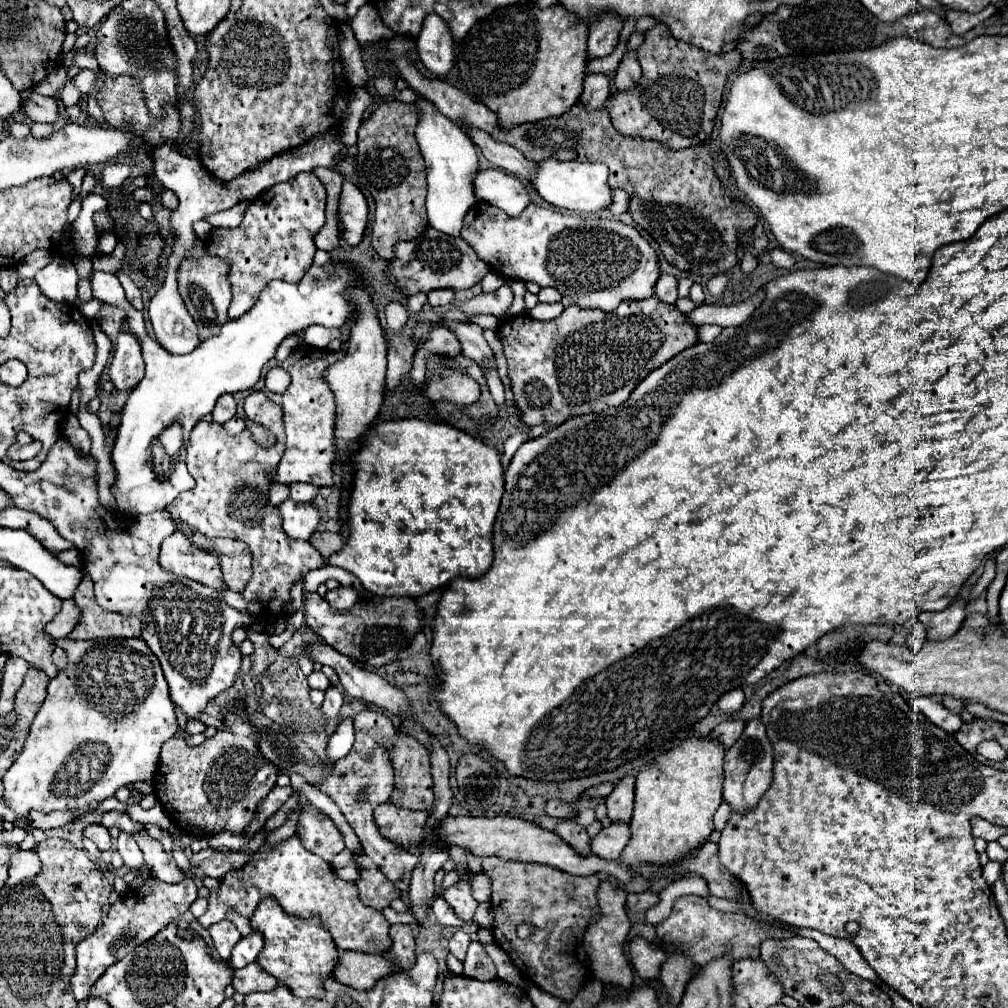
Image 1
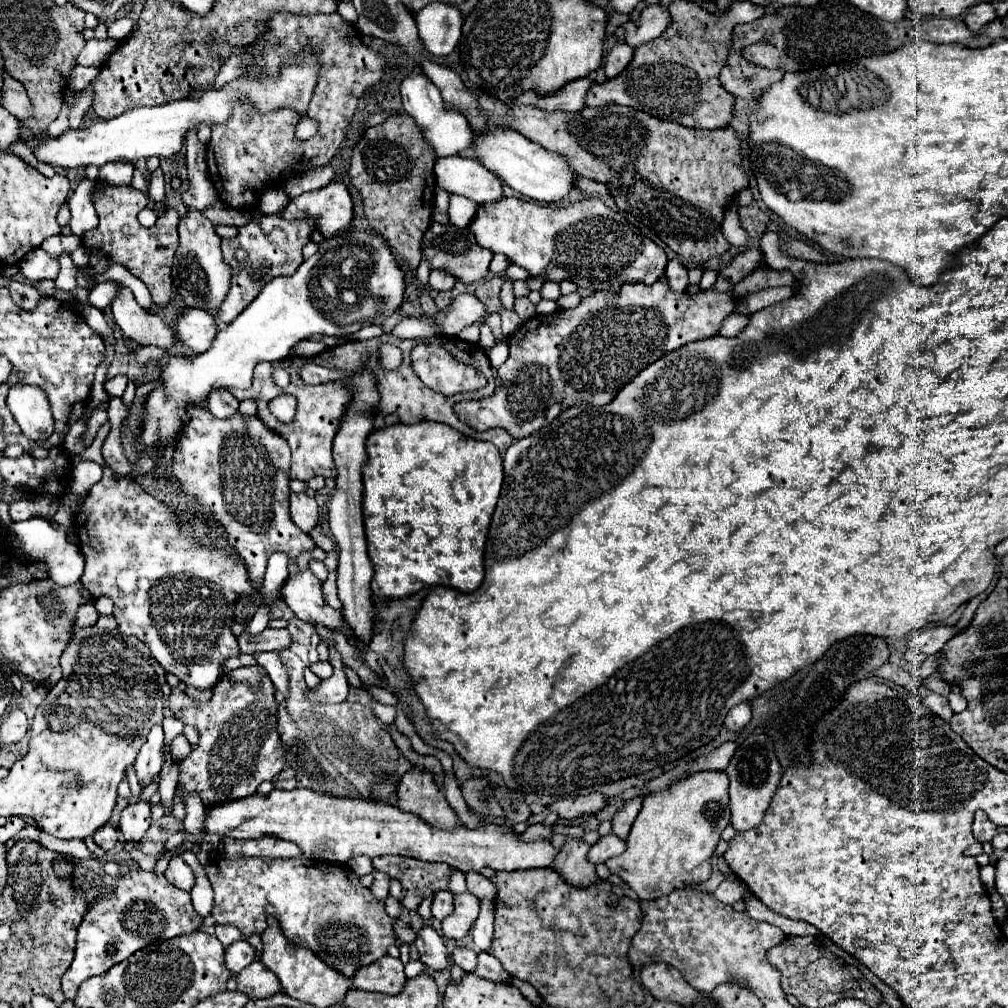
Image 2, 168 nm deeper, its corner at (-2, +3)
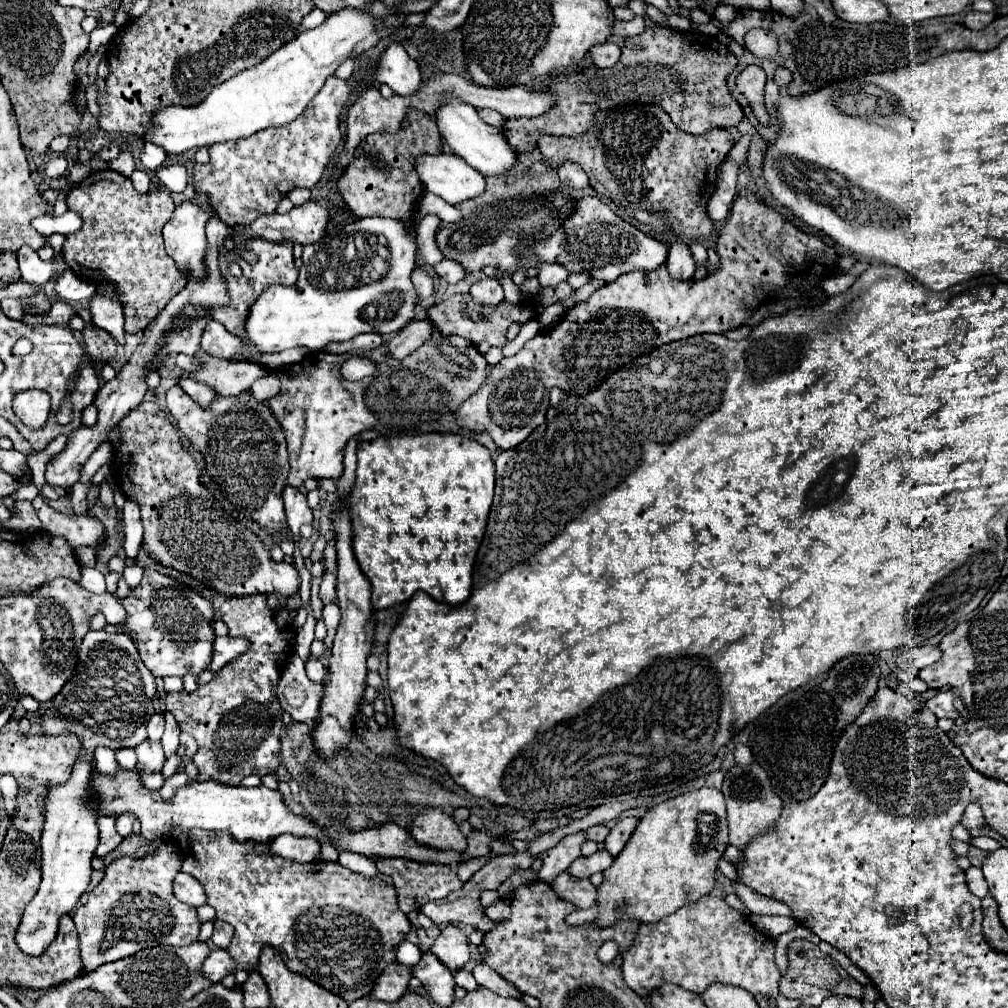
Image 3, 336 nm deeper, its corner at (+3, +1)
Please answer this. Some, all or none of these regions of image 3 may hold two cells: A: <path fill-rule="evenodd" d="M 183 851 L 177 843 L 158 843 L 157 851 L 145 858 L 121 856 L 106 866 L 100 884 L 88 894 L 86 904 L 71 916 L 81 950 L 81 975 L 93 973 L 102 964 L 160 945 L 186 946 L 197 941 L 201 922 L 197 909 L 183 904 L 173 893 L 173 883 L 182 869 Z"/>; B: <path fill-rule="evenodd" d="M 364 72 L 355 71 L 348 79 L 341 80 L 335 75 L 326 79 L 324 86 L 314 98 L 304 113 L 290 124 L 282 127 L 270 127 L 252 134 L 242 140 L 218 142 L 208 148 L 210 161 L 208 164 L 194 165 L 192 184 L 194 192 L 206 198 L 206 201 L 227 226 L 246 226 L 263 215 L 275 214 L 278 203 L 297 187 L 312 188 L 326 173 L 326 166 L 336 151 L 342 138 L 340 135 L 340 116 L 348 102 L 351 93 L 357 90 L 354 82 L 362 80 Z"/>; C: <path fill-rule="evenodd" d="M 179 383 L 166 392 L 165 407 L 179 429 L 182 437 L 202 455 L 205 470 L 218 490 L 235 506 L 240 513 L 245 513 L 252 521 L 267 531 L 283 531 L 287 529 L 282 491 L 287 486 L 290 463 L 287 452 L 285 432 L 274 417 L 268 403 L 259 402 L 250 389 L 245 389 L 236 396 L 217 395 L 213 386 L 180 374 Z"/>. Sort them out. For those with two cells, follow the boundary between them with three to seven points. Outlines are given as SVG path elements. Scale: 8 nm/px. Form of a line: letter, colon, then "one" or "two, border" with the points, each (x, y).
A: one
B: one
C: two, border (179, 383), (179, 387), (192, 400), (203, 406), (209, 404), (217, 395)

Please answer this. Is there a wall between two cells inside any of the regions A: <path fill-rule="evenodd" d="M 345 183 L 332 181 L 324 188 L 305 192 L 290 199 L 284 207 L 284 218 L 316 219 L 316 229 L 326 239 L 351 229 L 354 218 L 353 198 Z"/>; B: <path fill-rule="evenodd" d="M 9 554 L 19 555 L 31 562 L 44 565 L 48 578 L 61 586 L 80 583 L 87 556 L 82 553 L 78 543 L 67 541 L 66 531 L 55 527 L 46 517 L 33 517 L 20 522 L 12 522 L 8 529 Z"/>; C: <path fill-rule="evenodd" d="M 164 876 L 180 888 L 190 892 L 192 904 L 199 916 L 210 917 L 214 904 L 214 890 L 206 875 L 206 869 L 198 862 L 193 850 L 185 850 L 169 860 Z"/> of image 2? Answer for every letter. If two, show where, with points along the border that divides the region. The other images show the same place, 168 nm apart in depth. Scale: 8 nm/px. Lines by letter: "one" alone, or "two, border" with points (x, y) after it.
A: one
B: one
C: two, border (180, 855), (194, 876), (194, 883), (190, 891)

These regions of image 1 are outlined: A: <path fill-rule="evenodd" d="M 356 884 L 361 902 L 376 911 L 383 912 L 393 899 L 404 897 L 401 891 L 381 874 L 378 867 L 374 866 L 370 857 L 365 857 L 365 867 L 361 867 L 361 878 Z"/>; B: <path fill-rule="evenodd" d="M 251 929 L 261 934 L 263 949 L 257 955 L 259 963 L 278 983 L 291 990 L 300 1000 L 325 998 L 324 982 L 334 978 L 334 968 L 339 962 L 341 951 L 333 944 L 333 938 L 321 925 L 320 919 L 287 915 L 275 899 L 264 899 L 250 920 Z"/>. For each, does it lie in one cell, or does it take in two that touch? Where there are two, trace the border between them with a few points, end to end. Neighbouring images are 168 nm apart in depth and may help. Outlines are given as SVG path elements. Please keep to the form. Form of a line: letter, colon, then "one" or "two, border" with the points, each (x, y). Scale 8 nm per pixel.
A: one
B: one

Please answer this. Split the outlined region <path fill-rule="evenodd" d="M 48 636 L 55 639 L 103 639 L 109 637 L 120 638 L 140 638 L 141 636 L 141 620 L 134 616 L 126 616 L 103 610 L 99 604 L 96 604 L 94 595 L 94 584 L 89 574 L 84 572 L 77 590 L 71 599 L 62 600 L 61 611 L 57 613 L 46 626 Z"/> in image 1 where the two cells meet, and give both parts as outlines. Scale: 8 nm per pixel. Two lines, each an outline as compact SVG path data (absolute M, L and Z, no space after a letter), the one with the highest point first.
M84 572L72 599L80 607L80 621L68 635L72 639L103 639L109 637L140 638L141 620L103 610L96 604L94 584L89 574Z
M72 598L62 600L61 611L48 623L46 632L54 640L68 638L79 621L80 607L77 606L77 603Z

